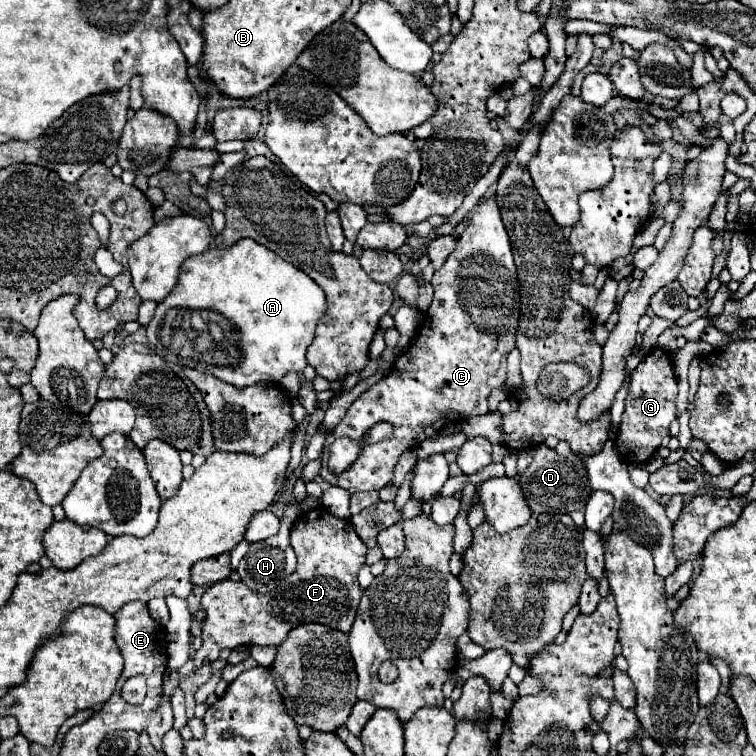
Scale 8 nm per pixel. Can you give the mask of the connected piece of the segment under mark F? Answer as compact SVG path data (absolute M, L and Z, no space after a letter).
M316 508L294 522L290 540L298 556L298 566L288 578L290 586L272 594L256 594L246 588L246 584L232 580L208 586L202 596L202 610L206 612L206 618L202 624L202 648L194 654L194 670L198 670L206 658L218 660L222 648L234 650L238 646L254 644L278 646L298 624L318 622L340 632L348 632L352 628L362 596L356 576L368 552L360 536L354 528L350 528L348 520L332 516L326 508Z

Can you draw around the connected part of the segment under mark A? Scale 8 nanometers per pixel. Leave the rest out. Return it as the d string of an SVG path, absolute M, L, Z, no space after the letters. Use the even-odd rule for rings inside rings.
M244 238L232 248L214 248L188 258L182 264L178 286L166 300L158 304L152 322L146 326L146 336L158 356L180 366L198 368L224 382L244 388L256 382L278 382L288 372L302 372L306 368L306 348L312 344L314 328L318 326L318 320L322 320L324 312L326 296L310 276L258 242ZM200 310L204 316L218 314L228 318L230 336L224 334L220 324L204 320Z

